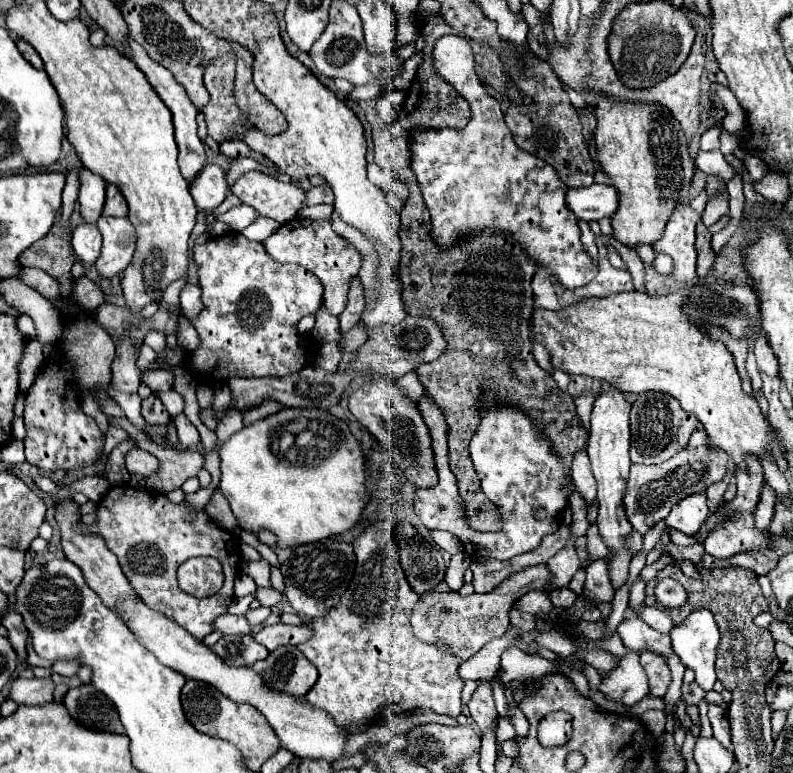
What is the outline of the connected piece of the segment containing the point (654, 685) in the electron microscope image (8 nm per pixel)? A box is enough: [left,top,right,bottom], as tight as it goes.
[640,652,671,697]

